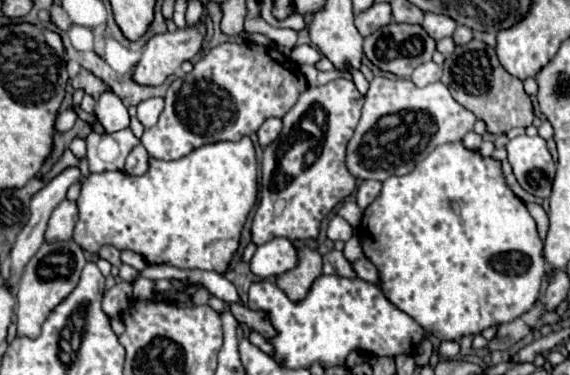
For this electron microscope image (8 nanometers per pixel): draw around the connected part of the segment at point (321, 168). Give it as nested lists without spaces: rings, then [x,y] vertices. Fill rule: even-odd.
[[[337,78],[319,88],[307,88],[283,116],[283,130],[263,154],[263,200],[253,218],[251,236],[257,246],[273,238],[315,240],[323,218],[355,190],[355,176],[345,166],[345,148],[361,118],[363,96],[353,80]]]

